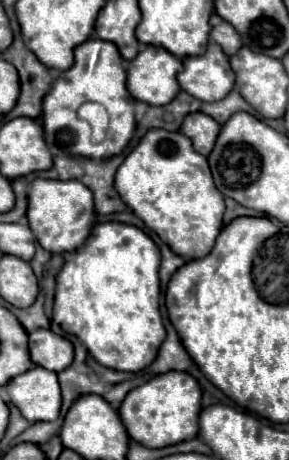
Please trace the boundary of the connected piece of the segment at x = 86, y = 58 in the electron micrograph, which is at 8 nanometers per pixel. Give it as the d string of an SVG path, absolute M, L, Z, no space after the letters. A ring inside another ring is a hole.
M88 39L74 49L74 65L66 69L42 99L42 127L50 147L58 147L74 157L108 159L120 155L134 133L134 97L126 89L126 71L122 57L114 43L102 39ZM82 103L100 103L108 109L110 125L104 141L92 141L92 125L78 119L78 107Z

